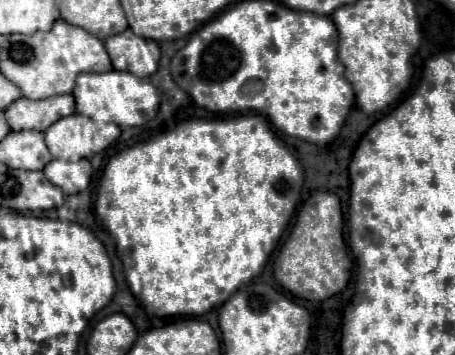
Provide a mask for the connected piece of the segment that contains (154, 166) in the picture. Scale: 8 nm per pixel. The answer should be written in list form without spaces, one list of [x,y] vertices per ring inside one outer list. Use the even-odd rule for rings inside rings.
[[[236,114],[224,118],[190,118],[180,122],[170,132],[160,132],[148,142],[140,142],[132,148],[120,150],[114,154],[102,174],[98,196],[96,196],[96,214],[112,234],[116,242],[116,254],[124,264],[126,282],[132,294],[142,302],[148,314],[154,316],[200,316],[210,312],[212,308],[224,304],[224,300],[242,284],[258,276],[274,250],[276,242],[281,239],[288,229],[292,216],[296,213],[296,202],[300,198],[302,188],[302,168],[294,154],[286,148],[286,144],[272,132],[268,120],[262,114]]]

